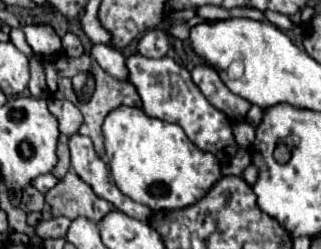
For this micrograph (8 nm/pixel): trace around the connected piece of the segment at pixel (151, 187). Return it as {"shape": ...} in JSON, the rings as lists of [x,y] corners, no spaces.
{"shape":[[[119,107],[111,111],[103,123],[103,135],[115,185],[125,197],[153,211],[189,207],[221,177],[221,167],[213,153],[197,149],[179,125],[147,117],[141,109]]]}

